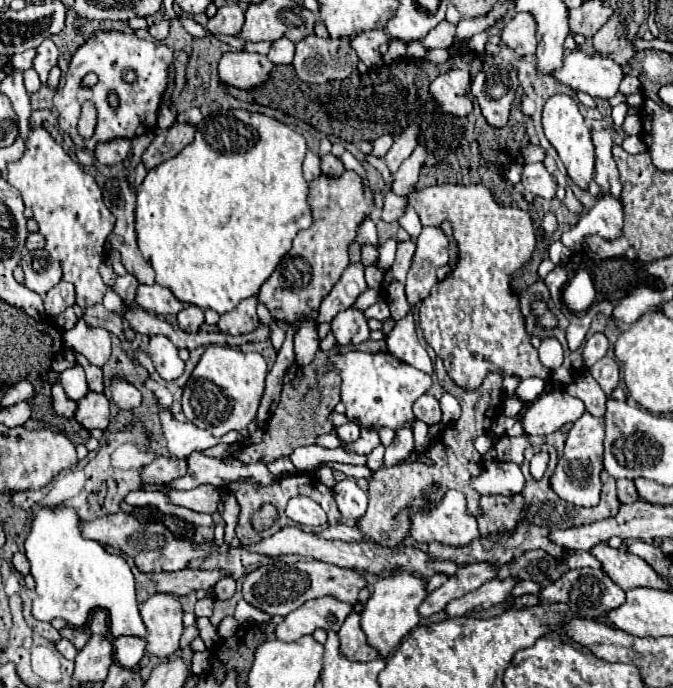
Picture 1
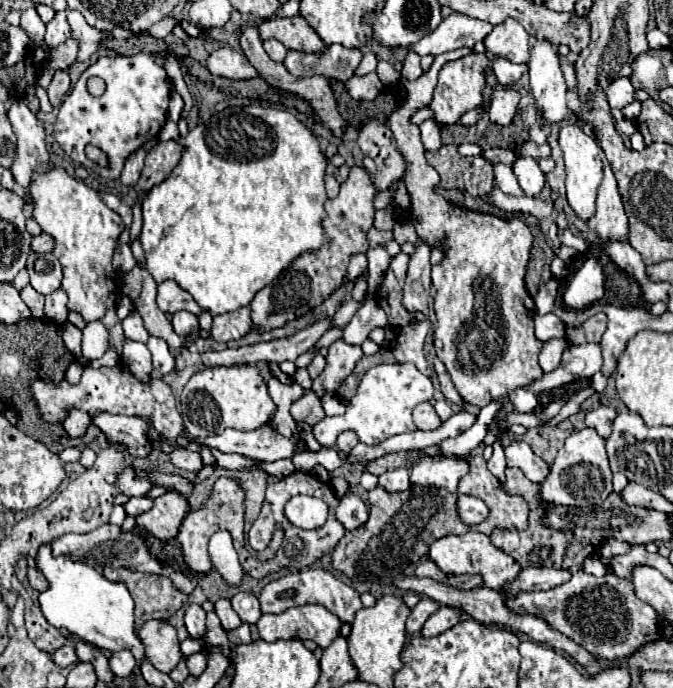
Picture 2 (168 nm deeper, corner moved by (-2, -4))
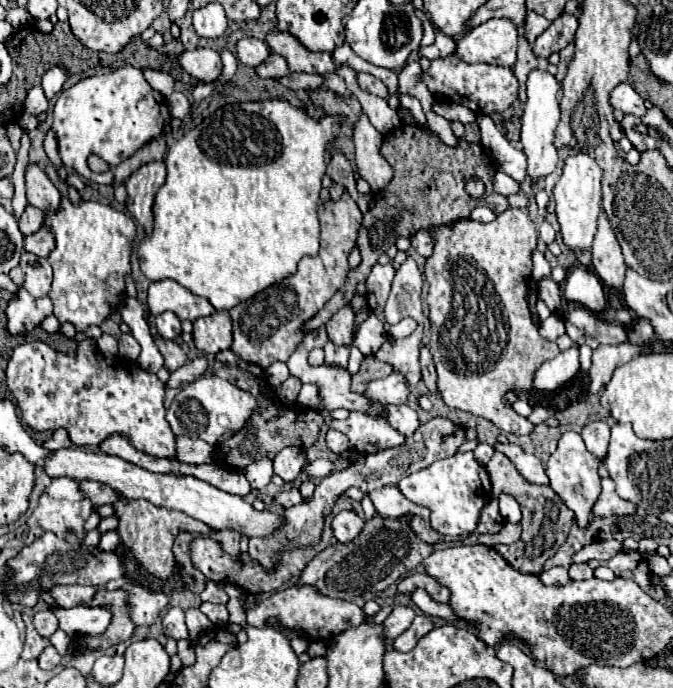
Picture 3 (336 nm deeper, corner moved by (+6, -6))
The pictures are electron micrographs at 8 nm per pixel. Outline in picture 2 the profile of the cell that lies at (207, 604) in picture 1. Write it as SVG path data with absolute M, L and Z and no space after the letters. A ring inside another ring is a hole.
M189 604L185 610L185 616L183 616L183 622L185 622L185 628L187 628L191 638L195 638L195 640L203 638L203 634L205 634L205 610L201 606Z

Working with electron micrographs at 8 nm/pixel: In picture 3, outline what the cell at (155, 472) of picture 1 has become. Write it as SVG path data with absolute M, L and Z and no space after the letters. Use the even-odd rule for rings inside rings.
M85 480L81 482L81 492L95 504L95 506L103 506L103 504L113 504L121 498L121 494L117 490L113 490L111 486L103 484L103 482L95 482L95 480Z

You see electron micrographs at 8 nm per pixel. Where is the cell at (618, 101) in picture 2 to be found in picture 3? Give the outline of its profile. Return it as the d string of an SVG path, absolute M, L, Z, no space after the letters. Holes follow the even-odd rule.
M623 82L623 84L619 84L619 86L613 88L609 102L611 102L611 106L615 110L621 110L625 114L643 116L643 112L647 110L645 104L643 104L643 98L627 82Z

